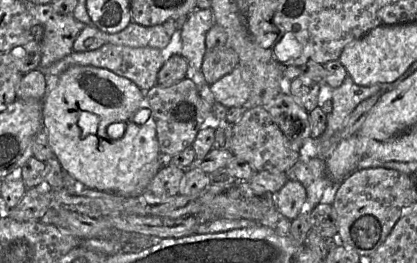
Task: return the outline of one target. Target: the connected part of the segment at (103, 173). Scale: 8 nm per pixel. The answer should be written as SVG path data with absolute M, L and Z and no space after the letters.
M73 66L61 73L57 78L47 77L48 91L43 99L42 115L43 129L45 129L54 156L60 162L62 168L71 176L84 184L87 188L109 191L123 196L136 196L142 194L148 184L158 173L167 159L162 155L156 133L156 123L152 116L150 105L145 93L131 80L118 76L113 72L92 66Z

